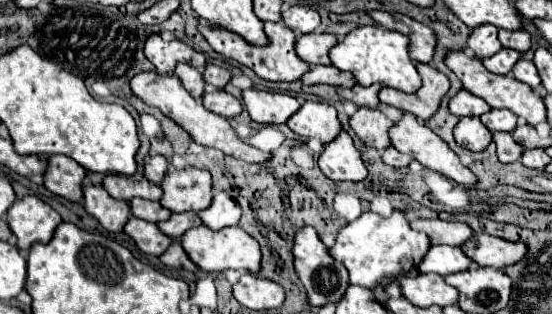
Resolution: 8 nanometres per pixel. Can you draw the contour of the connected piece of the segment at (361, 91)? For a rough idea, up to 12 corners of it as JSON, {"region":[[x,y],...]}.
{"region":[[381,84],[337,88],[357,106],[377,108]]}

